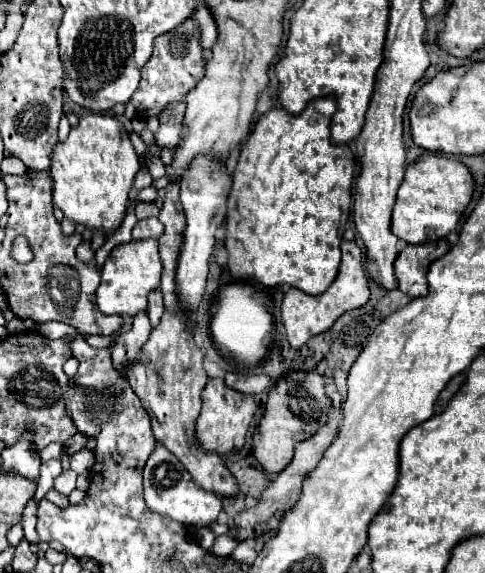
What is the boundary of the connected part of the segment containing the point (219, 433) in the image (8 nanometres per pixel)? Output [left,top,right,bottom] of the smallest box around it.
[196,378,258,454]

